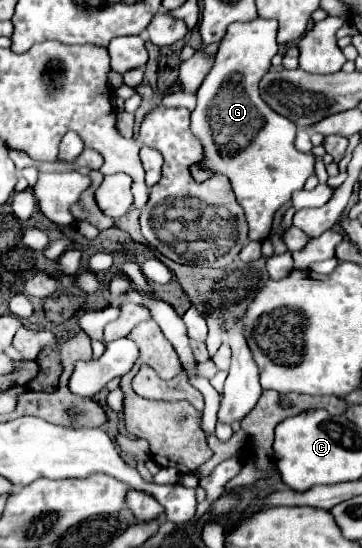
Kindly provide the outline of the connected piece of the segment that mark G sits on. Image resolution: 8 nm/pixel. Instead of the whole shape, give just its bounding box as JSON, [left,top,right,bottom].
[191,18,315,242]

